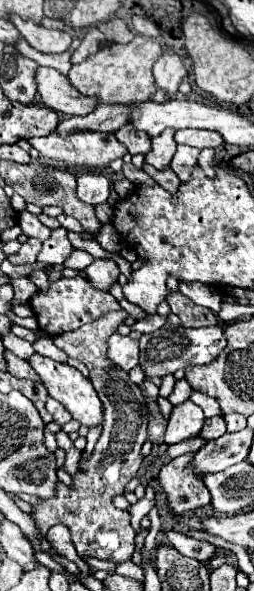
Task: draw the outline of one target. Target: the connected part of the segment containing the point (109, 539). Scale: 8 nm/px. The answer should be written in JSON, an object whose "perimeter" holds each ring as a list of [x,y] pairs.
{"perimeter":[[[116,310],[100,316],[98,320],[82,326],[80,330],[60,334],[54,338],[54,344],[64,350],[70,358],[80,360],[90,370],[90,382],[94,390],[98,392],[102,406],[104,406],[104,422],[102,422],[102,434],[92,450],[92,454],[78,464],[78,472],[72,476],[72,488],[66,488],[62,482],[58,482],[58,492],[44,500],[34,496],[24,496],[34,506],[34,520],[42,534],[46,534],[54,524],[64,524],[70,528],[72,542],[76,546],[76,552],[82,558],[100,558],[110,560],[114,564],[126,562],[134,554],[134,538],[136,532],[130,526],[130,514],[124,510],[118,510],[112,504],[112,498],[116,494],[124,494],[126,484],[136,476],[140,464],[142,464],[142,444],[146,442],[146,426],[148,426],[148,408],[146,398],[134,382],[130,382],[128,372],[120,370],[118,366],[112,366],[112,362],[106,358],[108,354],[108,338],[110,334],[116,334],[118,326],[128,318],[126,310]]]}

